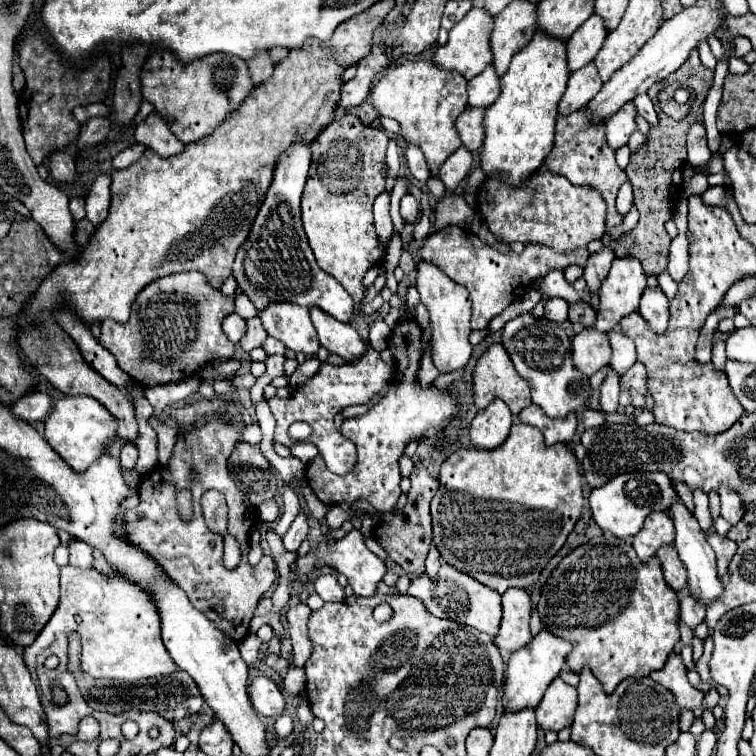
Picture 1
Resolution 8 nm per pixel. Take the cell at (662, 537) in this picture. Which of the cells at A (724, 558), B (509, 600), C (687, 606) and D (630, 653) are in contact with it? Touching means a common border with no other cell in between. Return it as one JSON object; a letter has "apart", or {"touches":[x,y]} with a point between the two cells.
{"A":"apart","B":"apart","C":"apart","D":{"touches":[637,555]}}

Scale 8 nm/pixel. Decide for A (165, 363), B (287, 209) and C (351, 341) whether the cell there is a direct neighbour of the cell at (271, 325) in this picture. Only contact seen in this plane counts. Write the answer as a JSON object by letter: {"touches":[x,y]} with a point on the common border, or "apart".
{"A":"apart","B":{"touches":[283,300]},"C":{"touches":[313,326]}}

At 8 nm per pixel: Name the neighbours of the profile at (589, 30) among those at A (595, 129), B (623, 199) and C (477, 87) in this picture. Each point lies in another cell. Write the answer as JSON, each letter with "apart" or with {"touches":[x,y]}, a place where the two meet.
{"A":"apart","B":"apart","C":"apart"}

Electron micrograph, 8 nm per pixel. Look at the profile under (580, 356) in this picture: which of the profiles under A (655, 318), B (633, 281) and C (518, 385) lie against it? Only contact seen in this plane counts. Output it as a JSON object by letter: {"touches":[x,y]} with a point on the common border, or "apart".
{"A":"apart","B":{"touches":[600,330]},"C":"apart"}

